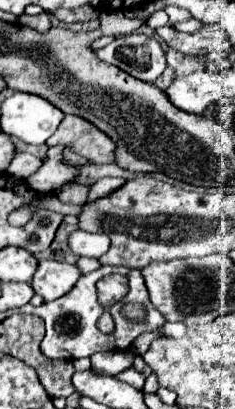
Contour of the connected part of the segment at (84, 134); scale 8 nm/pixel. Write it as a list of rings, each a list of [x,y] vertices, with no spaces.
[[[65,116],[59,124],[57,132],[47,140],[47,146],[65,146],[75,154],[87,158],[93,164],[113,164],[115,162],[115,144],[113,140],[91,126],[87,120],[79,116]]]

